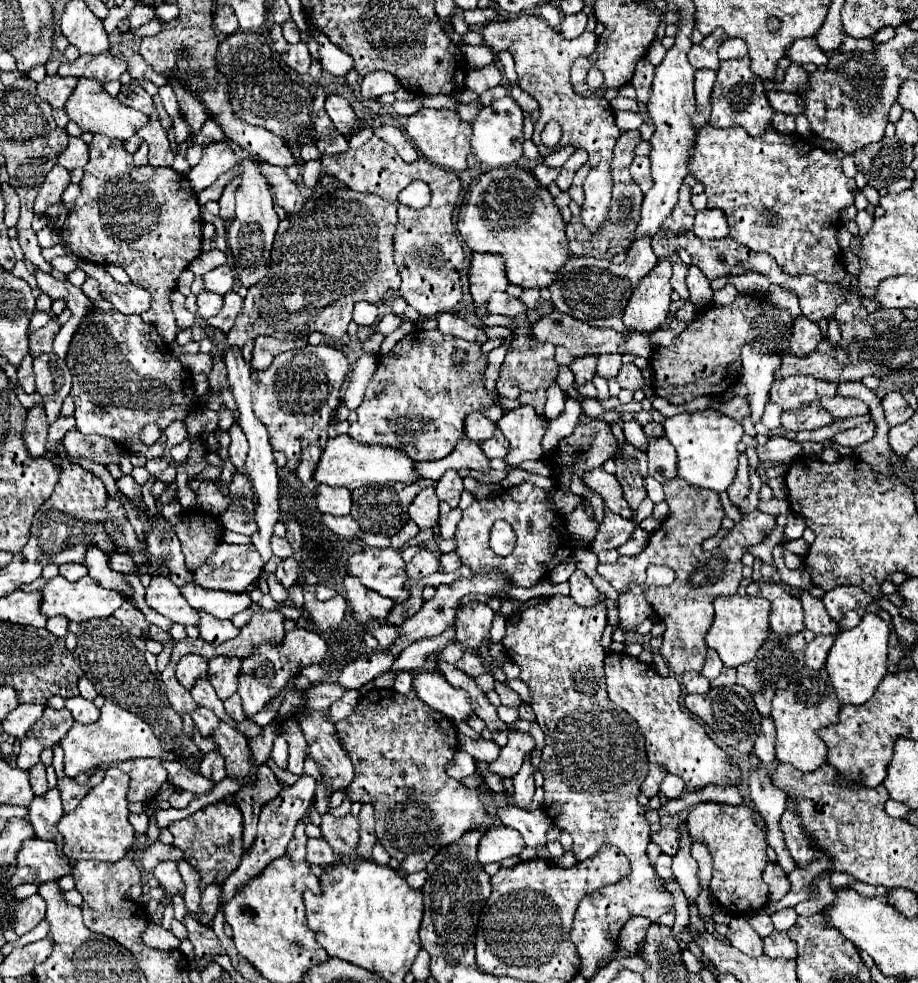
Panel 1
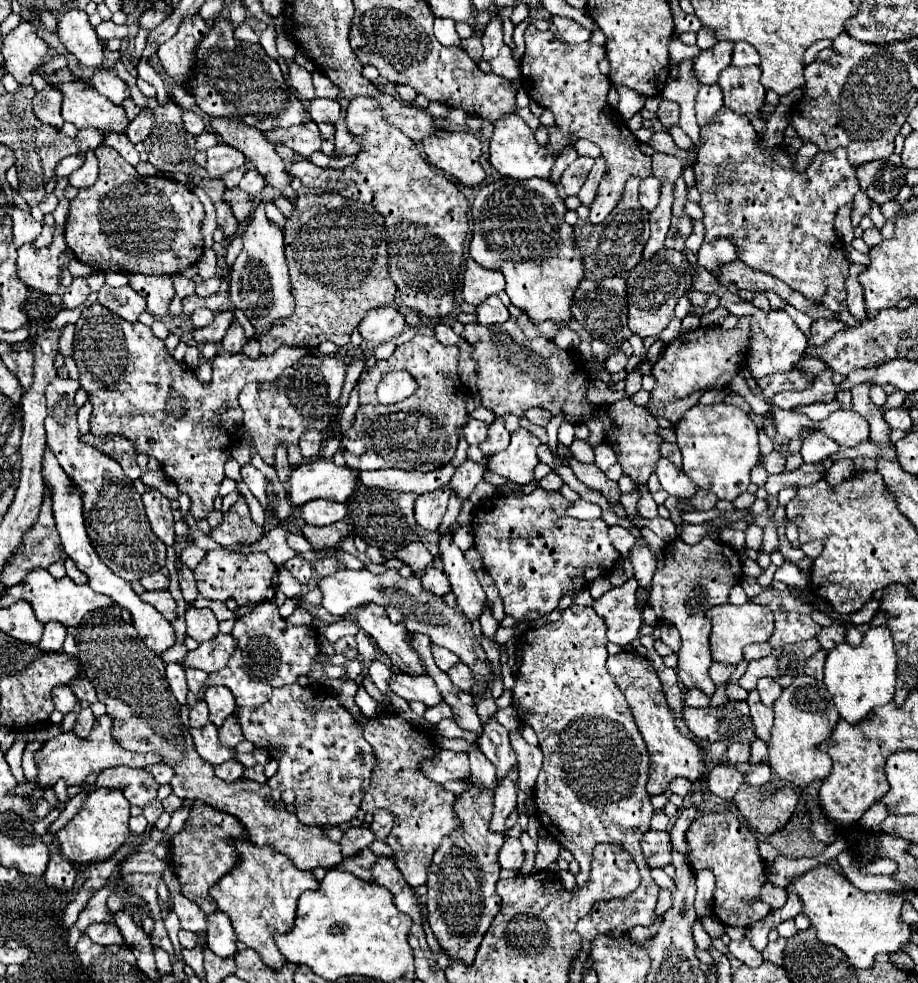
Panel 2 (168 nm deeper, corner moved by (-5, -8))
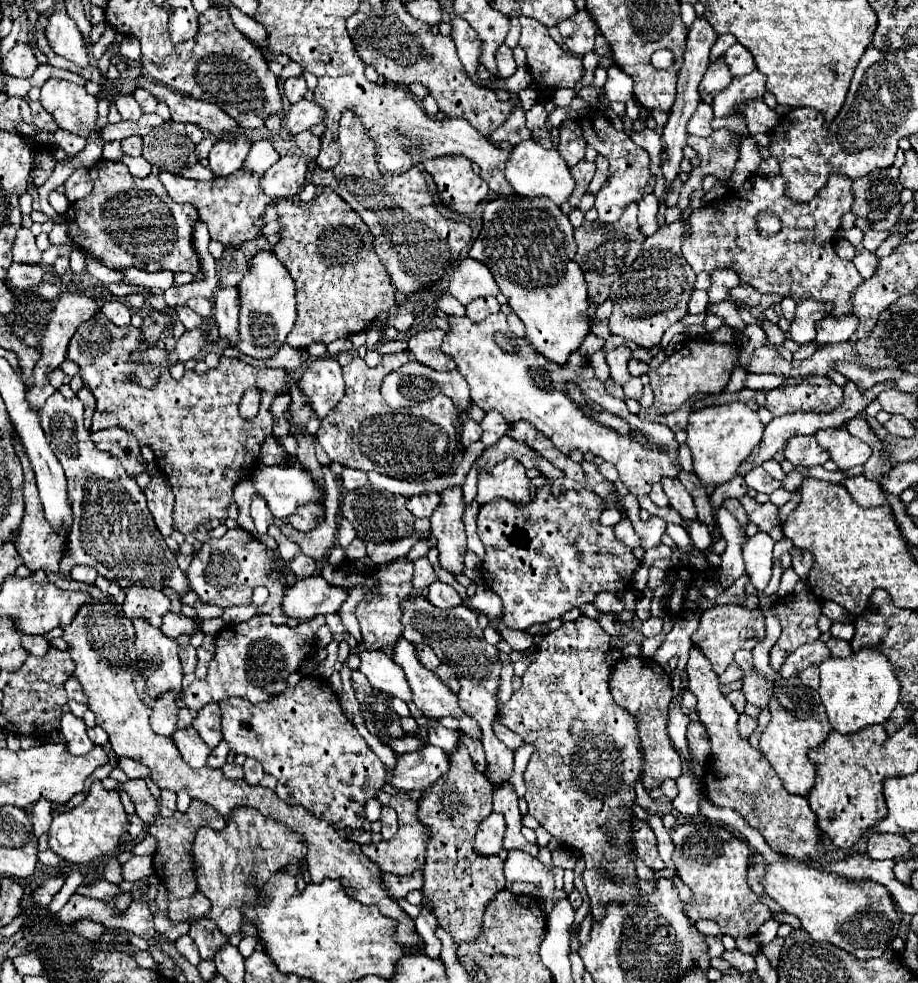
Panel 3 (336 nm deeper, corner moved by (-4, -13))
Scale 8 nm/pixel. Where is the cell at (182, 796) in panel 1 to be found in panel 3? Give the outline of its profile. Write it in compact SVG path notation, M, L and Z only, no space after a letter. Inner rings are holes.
M163 791L161 799L159 799L159 813L163 817L171 817L175 813L175 793L171 791Z

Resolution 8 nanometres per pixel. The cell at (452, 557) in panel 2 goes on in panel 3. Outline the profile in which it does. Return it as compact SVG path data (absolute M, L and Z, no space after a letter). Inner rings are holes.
M453 487L441 493L441 503L431 515L431 535L437 539L439 565L451 575L461 575L465 569L463 557L467 553L467 541L461 519L463 511L461 487Z

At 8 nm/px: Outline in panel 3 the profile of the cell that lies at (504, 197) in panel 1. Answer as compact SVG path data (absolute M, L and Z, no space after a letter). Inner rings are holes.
M497 195L497 199L487 201L483 207L483 227L469 257L481 261L493 273L501 293L507 297L509 307L525 323L525 339L549 361L565 363L569 353L577 351L589 333L587 317L587 283L579 265L575 263L577 245L573 239L573 227L563 215L559 205L547 197L523 197L523 195Z

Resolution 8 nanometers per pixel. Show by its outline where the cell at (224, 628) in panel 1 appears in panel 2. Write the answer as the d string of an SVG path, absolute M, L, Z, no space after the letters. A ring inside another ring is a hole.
M194 606L186 608L186 634L198 642L212 640L218 634L218 620L212 610L198 610Z

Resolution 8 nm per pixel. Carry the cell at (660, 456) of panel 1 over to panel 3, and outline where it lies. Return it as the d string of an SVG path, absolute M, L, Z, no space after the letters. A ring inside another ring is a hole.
M663 477L661 481L667 497L669 497L669 505L679 511L679 515L683 519L695 519L695 505L693 505L693 497L687 493L687 489L683 489L679 479L671 479L671 477Z

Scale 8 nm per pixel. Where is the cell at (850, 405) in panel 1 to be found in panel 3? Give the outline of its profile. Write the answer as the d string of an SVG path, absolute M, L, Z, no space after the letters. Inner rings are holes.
M821 429L815 433L815 437L819 445L831 453L831 461L835 461L843 471L863 465L871 457L871 447L859 437L851 435L847 429Z

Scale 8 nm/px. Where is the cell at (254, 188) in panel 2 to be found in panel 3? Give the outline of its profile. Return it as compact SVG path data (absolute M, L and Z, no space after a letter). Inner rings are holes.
M281 157L261 175L261 191L269 197L293 197L307 181L309 161L305 157Z

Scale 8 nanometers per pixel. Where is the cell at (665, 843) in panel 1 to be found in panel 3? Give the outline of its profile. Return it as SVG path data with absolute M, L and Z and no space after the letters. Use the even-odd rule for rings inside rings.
M635 819L635 853L647 867L655 871L665 869L663 859L657 853L657 841L651 827L639 819Z

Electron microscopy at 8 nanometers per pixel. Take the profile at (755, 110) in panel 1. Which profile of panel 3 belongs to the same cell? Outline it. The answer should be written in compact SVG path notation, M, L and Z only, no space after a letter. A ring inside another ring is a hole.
M753 71L743 77L733 77L729 87L725 87L713 97L713 113L715 117L733 115L739 105L747 105L751 101L763 99L763 93L765 93L763 73Z

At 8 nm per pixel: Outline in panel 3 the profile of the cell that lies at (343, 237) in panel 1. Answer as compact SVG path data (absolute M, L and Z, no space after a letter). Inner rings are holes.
M323 189L323 193L321 193L321 197L319 199L315 199L315 201L311 201L311 203L295 203L295 201L291 201L291 199L277 199L277 201L273 201L273 205L275 205L275 209L277 209L277 221L279 221L279 225L281 225L281 231L279 231L279 243L273 247L273 253L285 263L285 267L287 267L287 271L291 273L291 277L293 277L293 281L295 281L295 287L297 287L297 321L295 321L295 327L293 327L293 331L287 335L287 343L291 345L291 347L295 347L295 349L307 349L311 343L315 343L315 341L323 341L325 345L327 343L331 343L331 341L335 341L335 339L345 339L345 337L349 337L349 335L355 335L355 333L359 333L359 331L365 331L383 311L389 311L391 307L393 307L393 303L395 303L395 287L391 285L391 279L387 277L387 273L385 273L385 269L383 269L383 265L381 265L381 261L379 261L379 257L375 255L375 247L373 247L373 235L371 235L371 231L367 229L367 225L363 223L363 219L345 203L345 201L341 201L341 197L339 195L335 195L331 189Z

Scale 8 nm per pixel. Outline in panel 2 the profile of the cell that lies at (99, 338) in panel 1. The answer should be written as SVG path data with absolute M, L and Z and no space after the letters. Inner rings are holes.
M100 304L84 308L80 320L76 322L74 334L74 362L78 366L80 384L82 388L86 388L94 406L90 432L96 436L126 436L128 440L132 440L138 454L154 456L160 462L162 470L176 482L178 490L190 496L190 514L194 516L194 520L208 518L208 514L212 512L212 502L218 496L218 488L224 480L224 464L230 458L226 452L238 440L238 426L242 424L242 412L238 406L240 390L248 382L276 384L284 368L296 364L304 354L308 354L308 350L296 346L280 346L272 356L262 356L258 360L250 360L246 354L220 352L216 356L216 362L212 362L210 384L200 384L194 370L188 368L184 362L176 362L168 354L164 342L158 340L148 326L140 322L130 324Z

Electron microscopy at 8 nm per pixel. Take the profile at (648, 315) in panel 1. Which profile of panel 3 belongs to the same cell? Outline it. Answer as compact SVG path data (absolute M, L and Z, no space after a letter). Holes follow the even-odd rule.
M683 221L661 227L655 235L647 237L641 255L633 261L631 269L611 287L613 315L609 319L611 331L641 347L659 345L667 327L677 323L687 313L687 303L693 293L695 271L687 265L681 253Z

